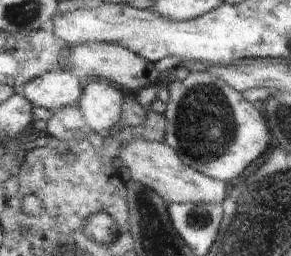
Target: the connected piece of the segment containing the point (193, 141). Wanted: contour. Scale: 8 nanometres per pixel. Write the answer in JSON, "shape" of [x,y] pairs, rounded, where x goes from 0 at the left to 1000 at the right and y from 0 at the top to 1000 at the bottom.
{"shape":[[[691,277],[687,285],[629,285],[625,313],[619,301],[612,301],[601,320],[581,332],[577,348],[581,395],[574,398],[574,430],[560,445],[574,469],[574,488],[567,492],[564,555],[584,570],[598,594],[612,598],[619,625],[625,625],[639,648],[667,656],[670,668],[691,672],[725,699],[749,699],[753,707],[784,715],[790,703],[804,703],[804,695],[818,695],[818,688],[838,680],[845,664],[856,668],[880,641],[887,617],[893,617],[893,605],[907,602],[907,590],[938,563],[931,516],[921,500],[918,469],[907,461],[907,445],[887,434],[887,426],[873,418],[869,402],[838,383],[825,355],[790,344],[749,301],[732,301],[718,281],[701,285]]]}

